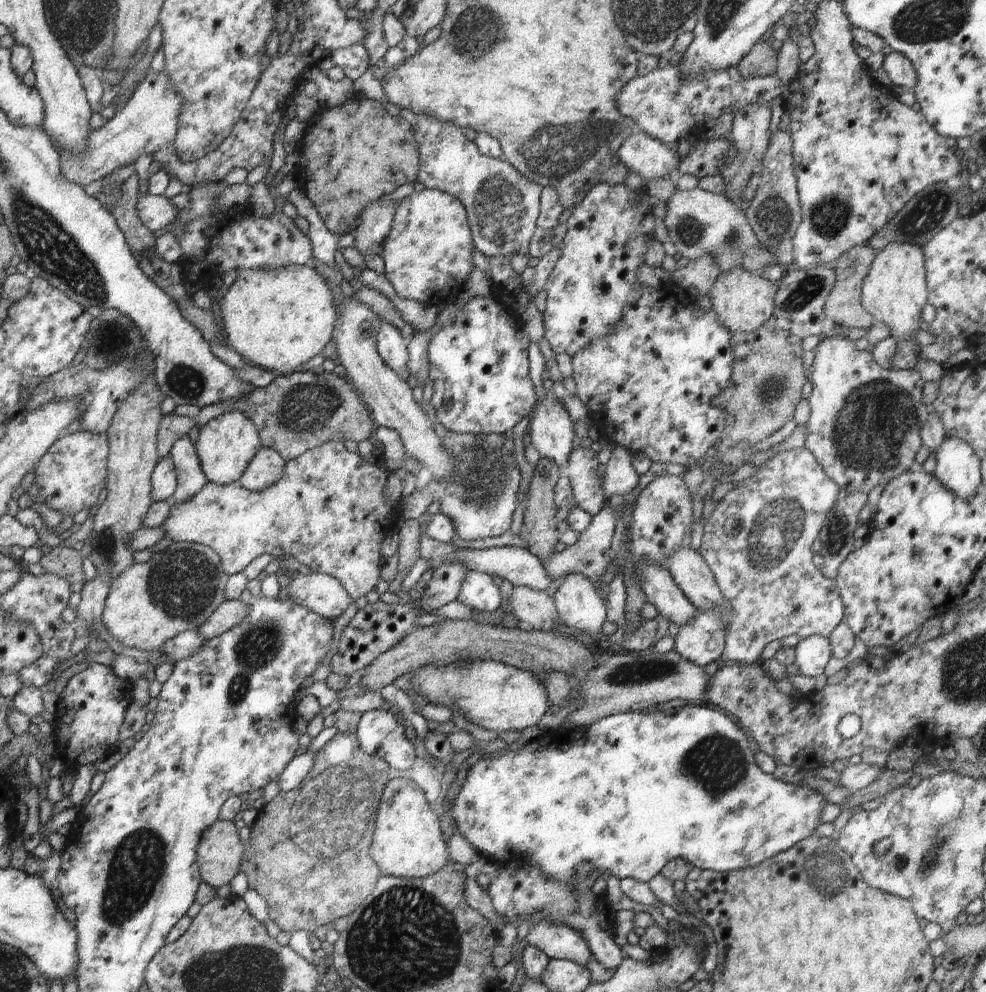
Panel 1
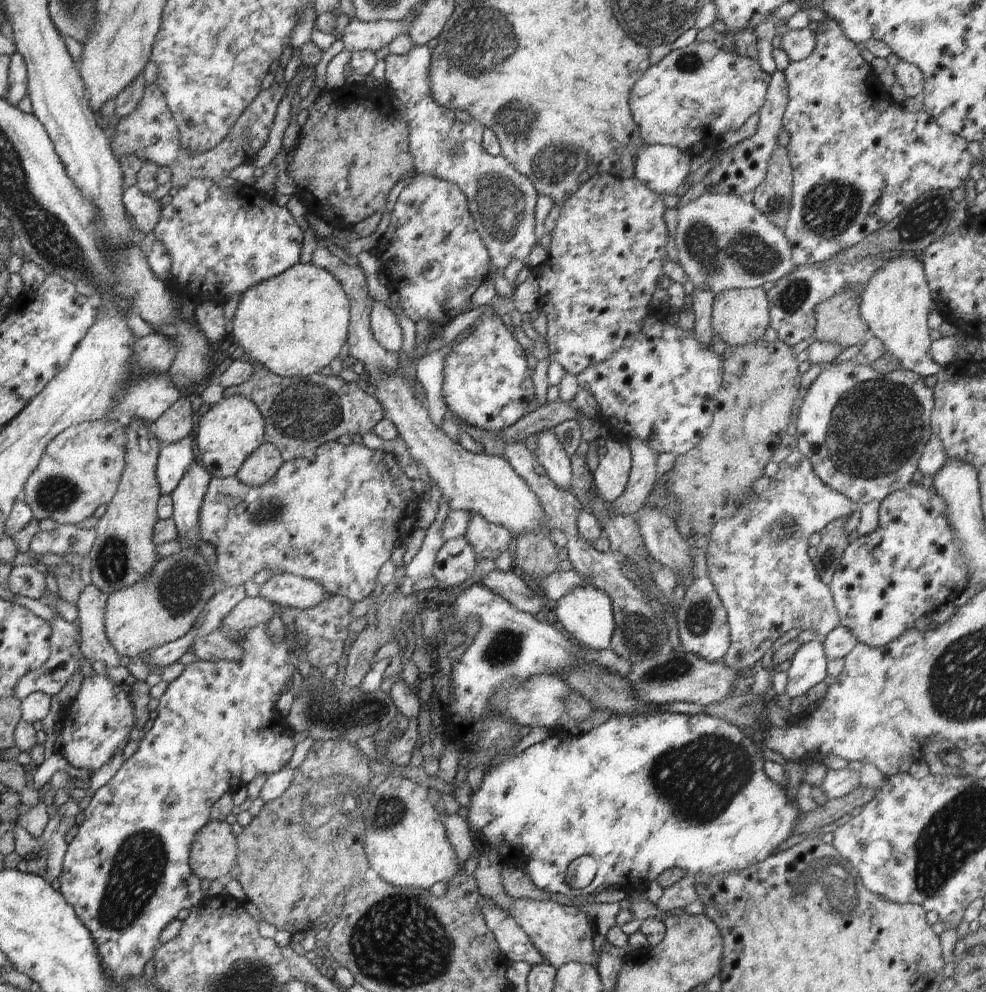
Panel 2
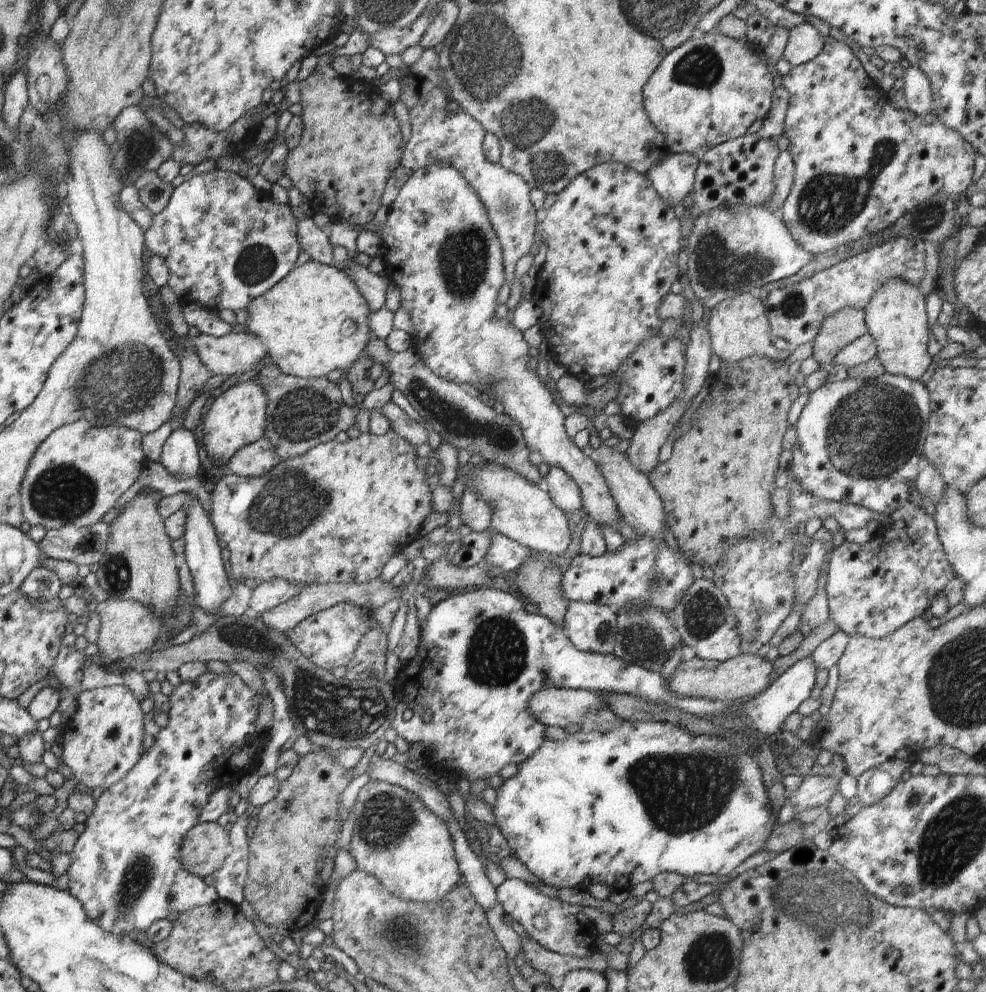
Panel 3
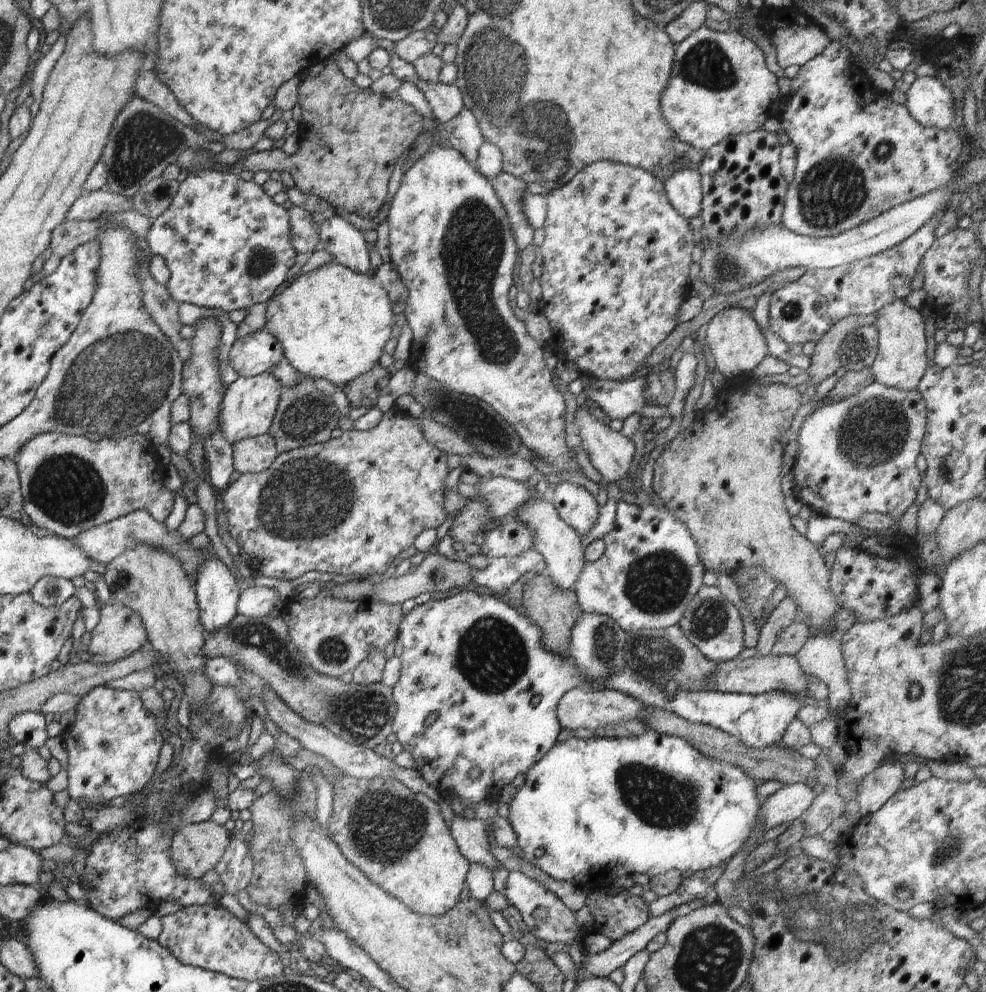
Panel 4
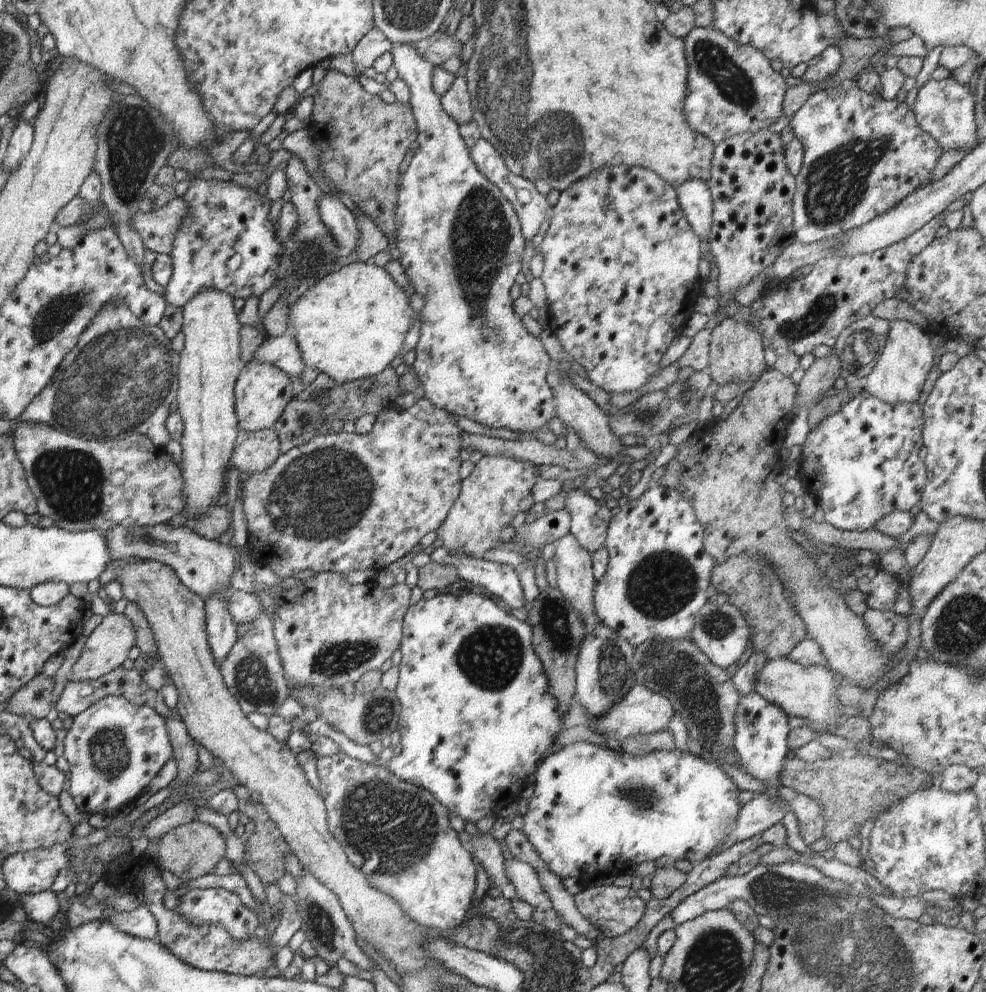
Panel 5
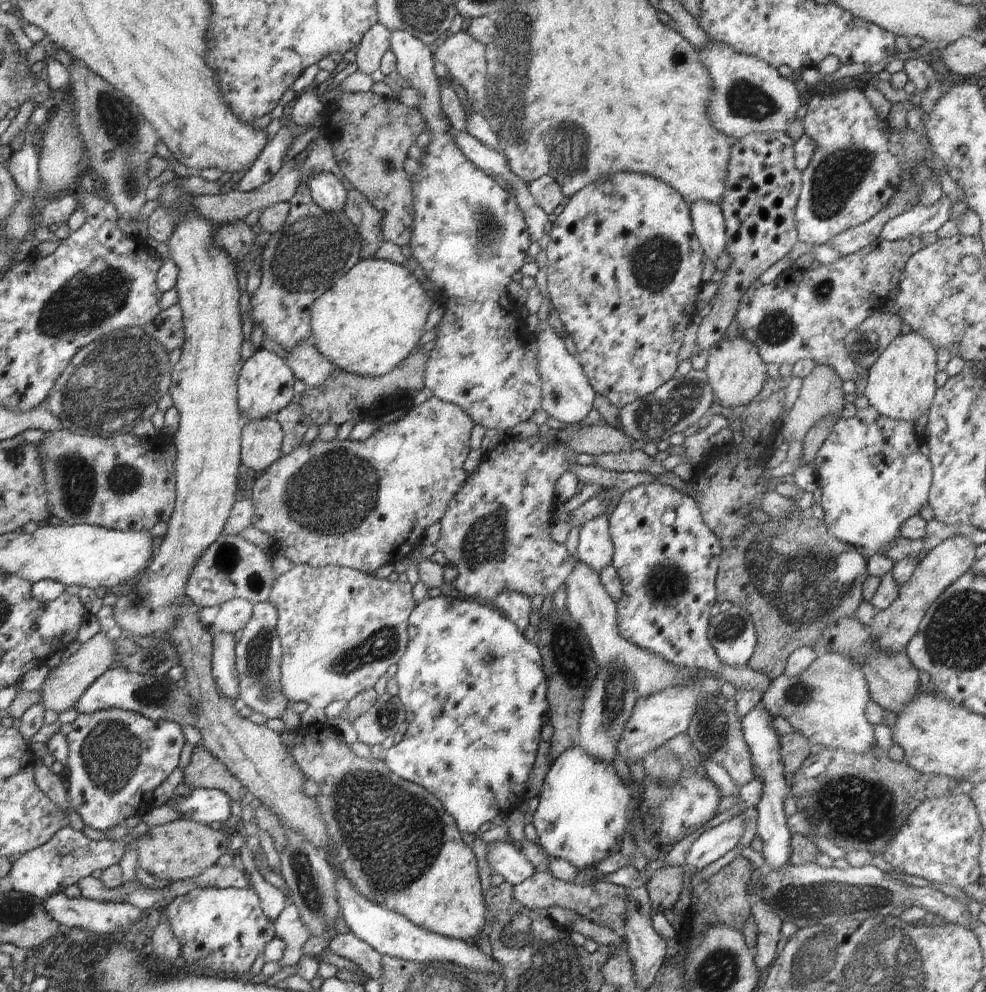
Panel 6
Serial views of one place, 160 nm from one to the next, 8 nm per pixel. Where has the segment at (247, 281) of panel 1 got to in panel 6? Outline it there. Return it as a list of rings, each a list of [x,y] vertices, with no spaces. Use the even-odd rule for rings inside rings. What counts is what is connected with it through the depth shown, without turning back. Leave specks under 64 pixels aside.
[[[376,256],[370,259],[360,259],[344,276],[341,276],[324,294],[321,294],[311,306],[311,321],[310,330],[312,338],[312,346],[322,355],[326,360],[329,360],[338,369],[341,369],[345,373],[354,373],[355,375],[362,375],[363,377],[383,377],[391,370],[394,370],[399,362],[402,362],[408,355],[412,354],[414,348],[416,348],[421,336],[425,334],[425,324],[428,313],[432,303],[426,291],[422,288],[422,285],[416,277],[409,274],[408,269],[402,265],[383,261]]]

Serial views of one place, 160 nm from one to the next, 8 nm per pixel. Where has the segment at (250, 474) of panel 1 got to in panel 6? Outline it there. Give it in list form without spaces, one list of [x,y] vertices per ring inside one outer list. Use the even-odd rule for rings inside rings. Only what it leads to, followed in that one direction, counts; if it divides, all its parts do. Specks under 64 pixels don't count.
[[[274,418],[243,422],[241,464],[260,474],[282,455],[283,428]]]

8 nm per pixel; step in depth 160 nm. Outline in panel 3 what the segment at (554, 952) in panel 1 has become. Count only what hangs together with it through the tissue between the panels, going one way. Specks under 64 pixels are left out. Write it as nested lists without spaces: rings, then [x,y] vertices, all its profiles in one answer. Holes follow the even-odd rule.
[[[506,879],[497,886],[497,902],[505,910],[505,915],[516,921],[532,940],[541,944],[552,952],[583,959],[590,956],[596,945],[594,925],[586,916],[583,907],[574,903],[567,903],[559,898],[552,898],[550,892],[543,892],[520,879]],[[544,916],[547,927],[543,930],[536,928],[532,919]]]

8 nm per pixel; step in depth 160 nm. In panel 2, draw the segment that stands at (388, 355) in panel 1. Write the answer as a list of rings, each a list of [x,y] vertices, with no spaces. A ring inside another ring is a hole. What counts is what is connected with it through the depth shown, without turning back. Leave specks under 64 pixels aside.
[[[374,301],[371,305],[369,323],[378,344],[391,353],[402,350],[402,329],[395,319],[395,314],[384,302]]]

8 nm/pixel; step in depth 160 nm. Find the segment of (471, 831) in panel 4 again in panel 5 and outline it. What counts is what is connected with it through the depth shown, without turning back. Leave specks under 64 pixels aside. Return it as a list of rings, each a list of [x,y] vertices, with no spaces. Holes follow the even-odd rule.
[[[478,832],[477,835],[472,835],[470,842],[473,848],[470,854],[486,870],[489,880],[500,886],[503,897],[510,902],[518,899],[515,888],[506,876],[505,864],[500,860],[502,851],[500,851],[498,840],[494,839],[489,832]]]

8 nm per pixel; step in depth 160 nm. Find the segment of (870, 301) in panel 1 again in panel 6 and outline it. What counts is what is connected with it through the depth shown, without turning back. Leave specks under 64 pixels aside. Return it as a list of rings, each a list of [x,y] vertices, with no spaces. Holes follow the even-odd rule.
[[[912,331],[906,335],[898,335],[869,368],[863,395],[868,398],[869,405],[882,416],[914,423],[929,410],[936,394],[936,358],[936,348],[920,333]]]

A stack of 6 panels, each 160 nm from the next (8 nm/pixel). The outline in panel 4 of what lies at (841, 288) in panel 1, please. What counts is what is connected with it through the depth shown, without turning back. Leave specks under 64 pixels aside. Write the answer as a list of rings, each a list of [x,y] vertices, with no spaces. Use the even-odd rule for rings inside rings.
[[[850,315],[834,323],[816,343],[809,356],[811,365],[807,368],[809,384],[817,385],[825,378],[832,376],[841,366],[840,350],[847,334],[852,334],[855,328],[872,325],[876,315]]]

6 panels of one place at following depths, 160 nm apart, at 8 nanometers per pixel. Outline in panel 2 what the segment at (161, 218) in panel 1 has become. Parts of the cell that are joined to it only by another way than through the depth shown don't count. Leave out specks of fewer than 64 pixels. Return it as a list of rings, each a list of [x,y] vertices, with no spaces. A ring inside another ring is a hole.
[[[131,186],[123,192],[123,205],[127,214],[134,219],[139,230],[152,232],[161,217],[162,204],[150,195],[144,194],[139,188]]]

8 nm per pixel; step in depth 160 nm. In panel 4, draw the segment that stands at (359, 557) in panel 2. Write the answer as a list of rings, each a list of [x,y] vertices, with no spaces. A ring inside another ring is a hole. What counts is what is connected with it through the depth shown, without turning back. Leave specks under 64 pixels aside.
[[[397,409],[390,413],[383,413],[381,423],[369,431],[344,431],[337,439],[327,440],[324,444],[315,444],[300,447],[281,455],[277,455],[270,468],[261,473],[246,473],[236,475],[235,479],[227,484],[225,490],[219,493],[219,498],[224,502],[223,511],[229,522],[229,533],[238,546],[240,546],[240,557],[244,558],[243,568],[251,574],[260,573],[264,576],[272,576],[278,580],[292,580],[314,570],[314,572],[328,572],[328,574],[344,574],[344,576],[372,576],[382,574],[390,566],[391,562],[404,549],[414,544],[414,539],[423,530],[438,528],[445,518],[444,511],[444,480],[449,471],[446,461],[449,455],[432,446],[424,437],[419,425],[421,418],[413,418]]]

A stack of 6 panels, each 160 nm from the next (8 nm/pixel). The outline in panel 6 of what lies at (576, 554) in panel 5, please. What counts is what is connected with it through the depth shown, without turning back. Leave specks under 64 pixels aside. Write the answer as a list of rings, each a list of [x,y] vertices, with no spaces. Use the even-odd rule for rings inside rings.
[[[578,560],[572,572],[569,572],[565,588],[567,590],[565,608],[572,616],[572,619],[576,620],[580,630],[584,632],[595,662],[600,667],[612,664],[612,662],[622,664],[628,670],[628,674],[632,676],[632,682],[636,686],[636,698],[644,698],[644,696],[656,694],[660,690],[666,690],[678,684],[685,684],[687,679],[694,680],[695,676],[684,674],[684,670],[680,670],[681,666],[676,666],[676,664],[666,661],[660,655],[640,648],[640,646],[636,646],[630,640],[620,636],[618,626],[616,626],[618,610],[615,600],[612,600],[612,597],[606,592],[599,574],[593,568],[590,568],[590,565]]]

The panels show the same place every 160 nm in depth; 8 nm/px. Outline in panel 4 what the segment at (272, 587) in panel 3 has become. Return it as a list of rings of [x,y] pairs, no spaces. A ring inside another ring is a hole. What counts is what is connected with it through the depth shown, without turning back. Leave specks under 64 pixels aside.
[[[251,587],[242,589],[237,612],[248,618],[262,618],[270,615],[274,607],[281,607],[278,592],[270,587]]]

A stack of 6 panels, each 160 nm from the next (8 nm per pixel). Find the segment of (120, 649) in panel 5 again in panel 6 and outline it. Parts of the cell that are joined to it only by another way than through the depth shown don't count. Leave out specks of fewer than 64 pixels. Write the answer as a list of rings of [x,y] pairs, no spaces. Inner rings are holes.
[[[98,632],[94,638],[80,645],[76,654],[56,667],[39,689],[40,704],[44,706],[44,710],[53,710],[60,714],[74,708],[80,696],[112,666],[114,656],[117,655],[114,644],[104,633]]]

